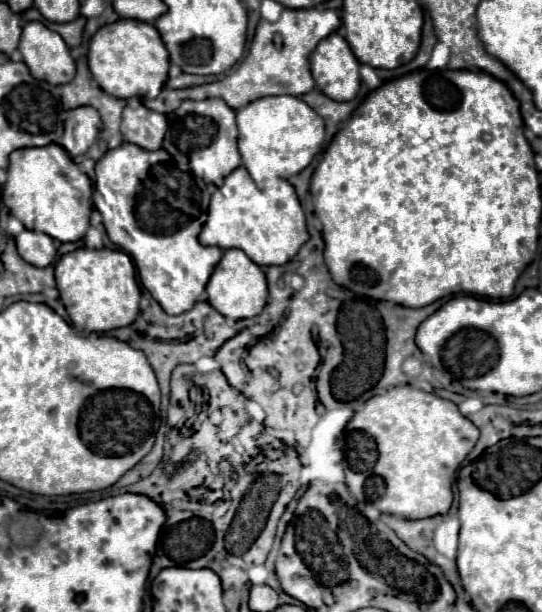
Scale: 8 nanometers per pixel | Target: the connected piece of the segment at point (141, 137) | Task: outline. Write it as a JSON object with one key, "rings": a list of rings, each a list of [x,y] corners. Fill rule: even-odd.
{"rings":[[[142,104],[138,108],[126,106],[122,112],[120,130],[122,130],[126,142],[138,144],[140,148],[146,148],[146,150],[158,150],[162,146],[166,130],[168,130],[168,122],[166,122],[164,114],[150,110]]]}

